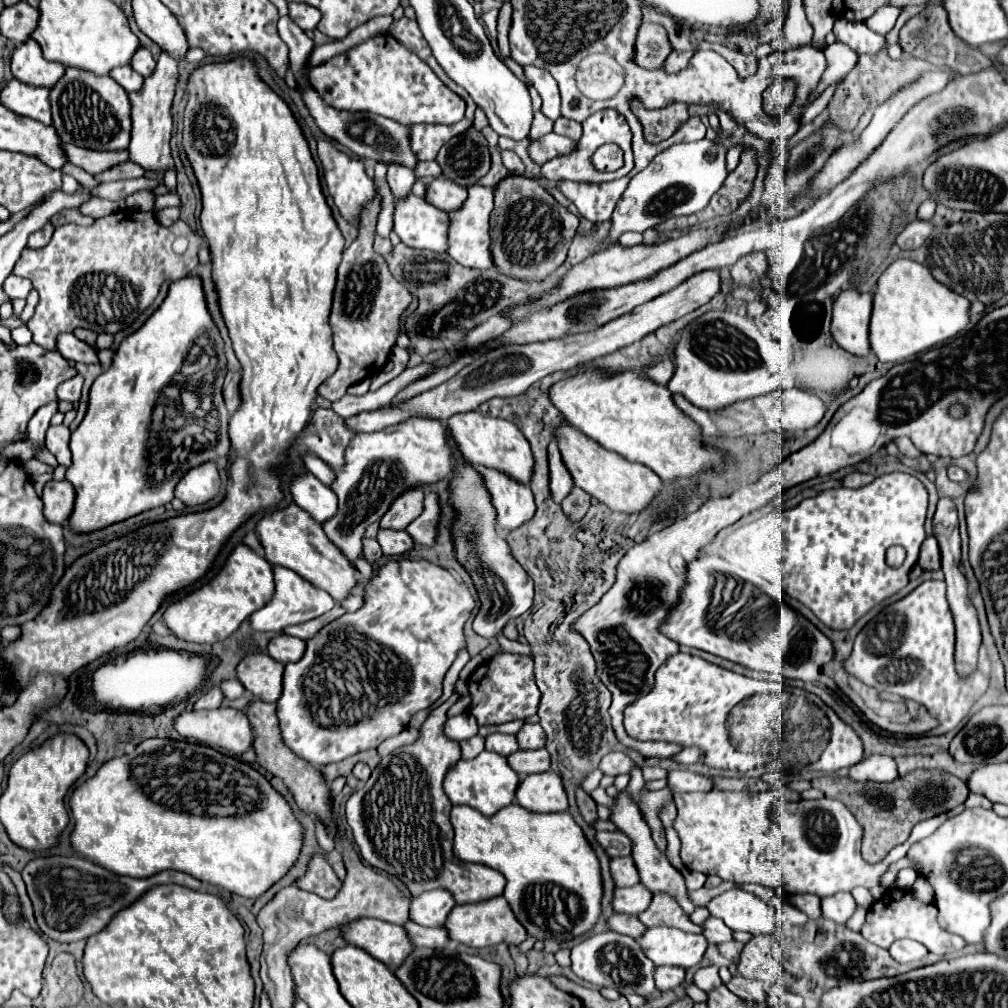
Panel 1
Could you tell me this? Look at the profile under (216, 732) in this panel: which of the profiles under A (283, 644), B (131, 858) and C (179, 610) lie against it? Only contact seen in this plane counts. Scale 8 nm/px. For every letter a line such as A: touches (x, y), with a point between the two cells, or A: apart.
A: apart
B: touches (210, 746)
C: apart

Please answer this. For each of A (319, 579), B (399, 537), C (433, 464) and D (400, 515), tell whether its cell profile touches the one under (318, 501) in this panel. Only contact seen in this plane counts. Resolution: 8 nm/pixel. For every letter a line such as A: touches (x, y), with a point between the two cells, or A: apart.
A: touches (308, 513)
B: apart
C: touches (337, 505)
D: apart

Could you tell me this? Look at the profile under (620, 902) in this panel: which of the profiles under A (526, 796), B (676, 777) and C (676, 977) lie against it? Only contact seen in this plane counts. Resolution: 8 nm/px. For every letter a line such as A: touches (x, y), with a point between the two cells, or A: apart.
A: apart
B: apart
C: apart

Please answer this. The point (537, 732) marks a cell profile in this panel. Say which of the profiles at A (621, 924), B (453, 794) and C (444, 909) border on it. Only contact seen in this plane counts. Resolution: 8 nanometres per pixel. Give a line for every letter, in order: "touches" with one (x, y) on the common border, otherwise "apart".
A: apart
B: apart
C: apart

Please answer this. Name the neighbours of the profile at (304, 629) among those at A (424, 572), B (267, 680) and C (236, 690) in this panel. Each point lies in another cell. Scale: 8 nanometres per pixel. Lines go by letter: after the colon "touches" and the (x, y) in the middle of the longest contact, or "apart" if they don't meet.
A: touches (325, 625)
B: apart
C: apart

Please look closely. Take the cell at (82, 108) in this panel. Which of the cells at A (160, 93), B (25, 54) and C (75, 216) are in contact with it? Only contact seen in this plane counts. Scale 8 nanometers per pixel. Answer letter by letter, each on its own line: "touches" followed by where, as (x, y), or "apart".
A: touches (131, 120)
B: touches (58, 80)
C: apart

